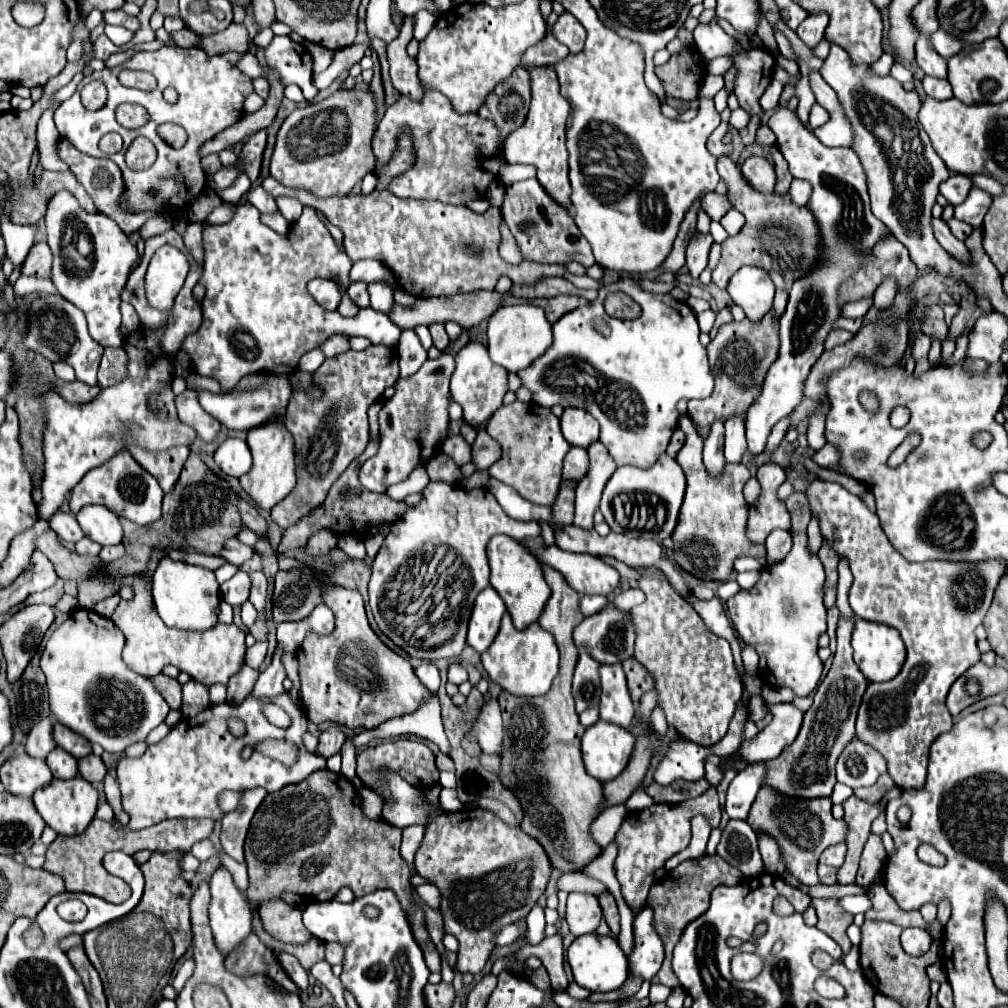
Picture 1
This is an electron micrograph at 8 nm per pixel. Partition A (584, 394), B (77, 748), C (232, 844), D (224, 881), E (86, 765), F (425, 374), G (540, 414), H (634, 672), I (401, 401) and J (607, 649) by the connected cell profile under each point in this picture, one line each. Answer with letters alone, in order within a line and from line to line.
A
B
C
D
E
F I
G
H
J

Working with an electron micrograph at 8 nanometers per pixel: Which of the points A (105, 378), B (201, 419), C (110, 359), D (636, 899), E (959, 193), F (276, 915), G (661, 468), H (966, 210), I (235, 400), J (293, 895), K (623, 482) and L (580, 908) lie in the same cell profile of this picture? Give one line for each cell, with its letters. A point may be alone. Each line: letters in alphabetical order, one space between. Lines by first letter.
A C
B
D
E
F
G K
H
I
J
L

